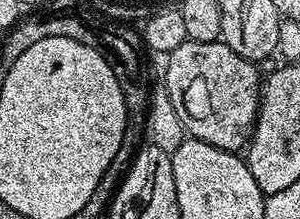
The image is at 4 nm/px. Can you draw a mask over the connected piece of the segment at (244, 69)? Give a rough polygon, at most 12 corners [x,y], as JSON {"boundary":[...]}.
{"boundary":[[228,44],[170,52],[164,86],[185,134],[241,152],[260,75]]}

